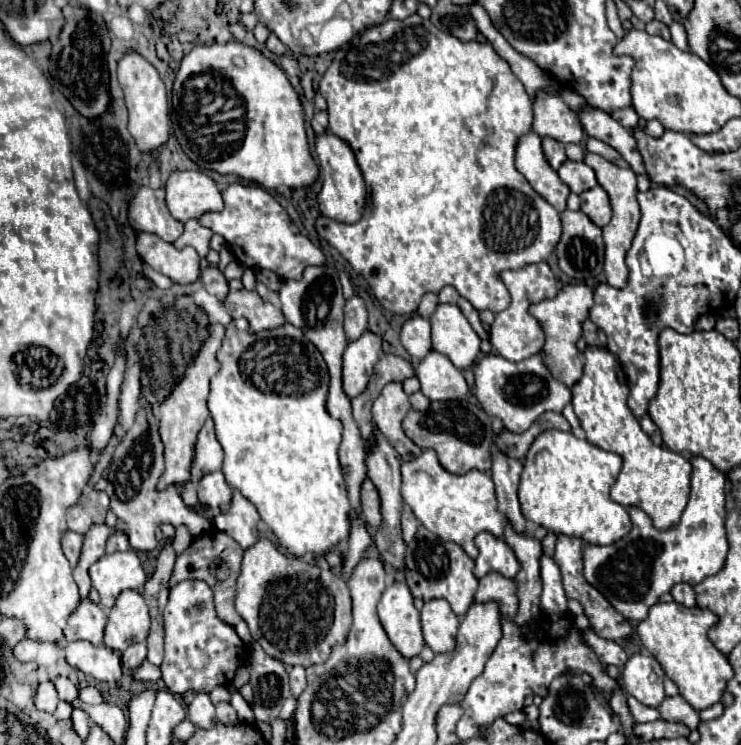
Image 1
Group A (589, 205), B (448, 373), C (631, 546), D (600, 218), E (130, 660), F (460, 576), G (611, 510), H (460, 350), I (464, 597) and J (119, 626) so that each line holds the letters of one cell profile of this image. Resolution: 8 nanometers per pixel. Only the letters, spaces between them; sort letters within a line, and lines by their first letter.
A D
B
C
E
F I
G
H
J

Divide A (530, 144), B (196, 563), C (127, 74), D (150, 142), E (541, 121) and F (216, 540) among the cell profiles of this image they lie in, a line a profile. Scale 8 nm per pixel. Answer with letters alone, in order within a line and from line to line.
A
B F
C D
E

